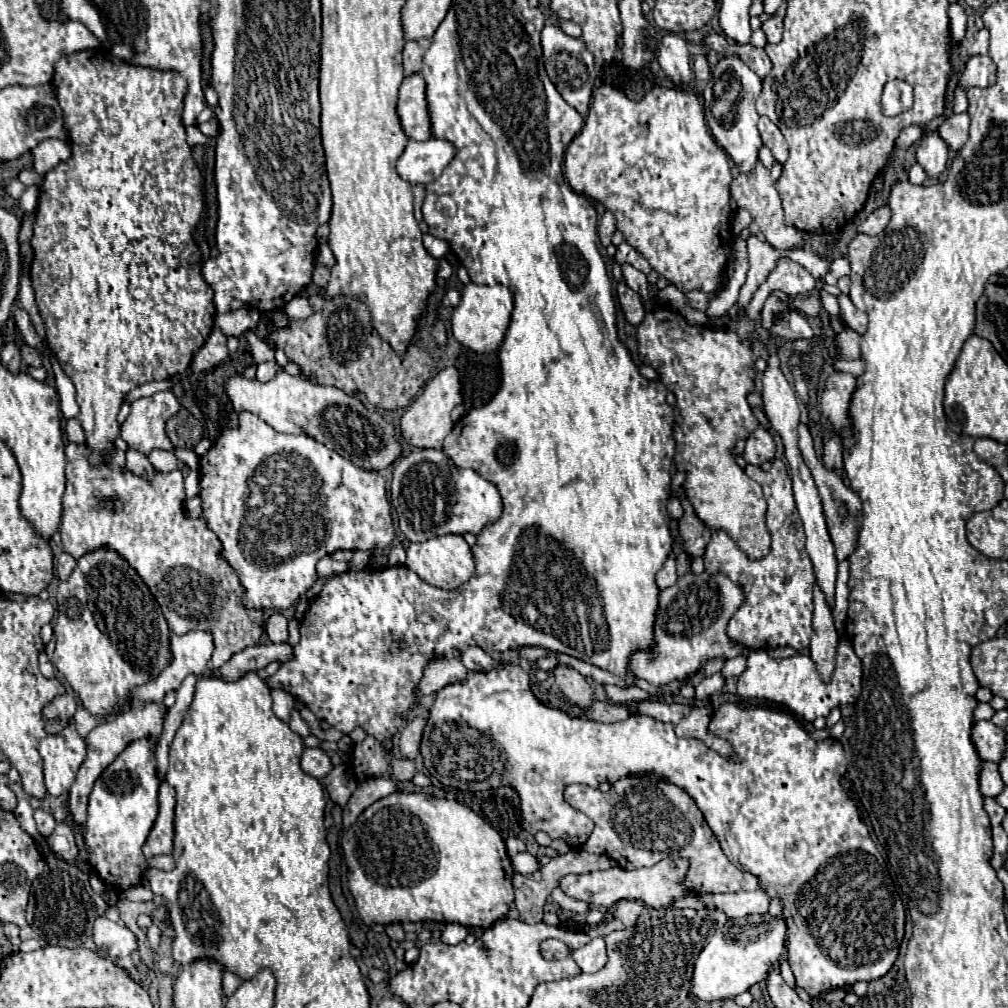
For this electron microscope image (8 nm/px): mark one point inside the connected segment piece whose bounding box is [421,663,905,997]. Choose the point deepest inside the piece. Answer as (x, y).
(777, 807)

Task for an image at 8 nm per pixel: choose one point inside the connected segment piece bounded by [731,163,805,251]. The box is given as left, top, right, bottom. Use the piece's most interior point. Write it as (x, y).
(756, 192)

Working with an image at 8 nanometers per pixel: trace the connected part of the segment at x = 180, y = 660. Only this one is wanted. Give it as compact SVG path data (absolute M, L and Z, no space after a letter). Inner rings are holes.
M191 631L183 637L171 635L171 653L173 661L169 667L163 669L155 681L137 687L133 699L159 703L163 701L163 695L177 689L187 675L203 675L213 653L213 639L205 631Z

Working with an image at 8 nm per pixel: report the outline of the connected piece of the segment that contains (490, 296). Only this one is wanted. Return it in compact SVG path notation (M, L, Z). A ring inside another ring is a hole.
M469 283L463 293L461 293L461 303L455 307L451 325L453 325L453 335L455 339L465 345L471 351L477 353L491 353L497 351L499 345L503 343L505 331L511 321L511 311L513 311L513 293L503 287L503 285L477 285Z

